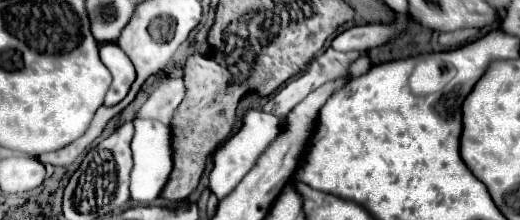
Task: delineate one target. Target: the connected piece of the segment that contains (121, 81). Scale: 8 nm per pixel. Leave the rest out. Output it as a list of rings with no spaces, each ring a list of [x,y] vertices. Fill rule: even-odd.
[[[113,42],[103,44],[99,54],[101,54],[103,64],[109,68],[111,76],[113,76],[111,88],[109,88],[107,98],[105,98],[105,106],[115,106],[127,96],[131,84],[135,82],[135,66],[127,58],[127,54]]]

